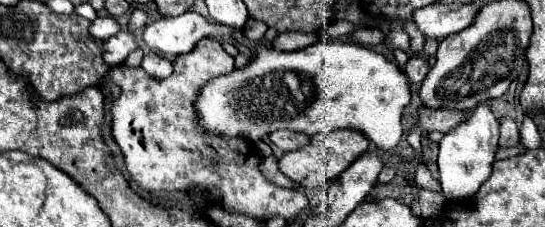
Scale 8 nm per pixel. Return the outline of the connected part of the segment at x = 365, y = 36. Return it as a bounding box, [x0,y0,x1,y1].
[352,27,384,45]

